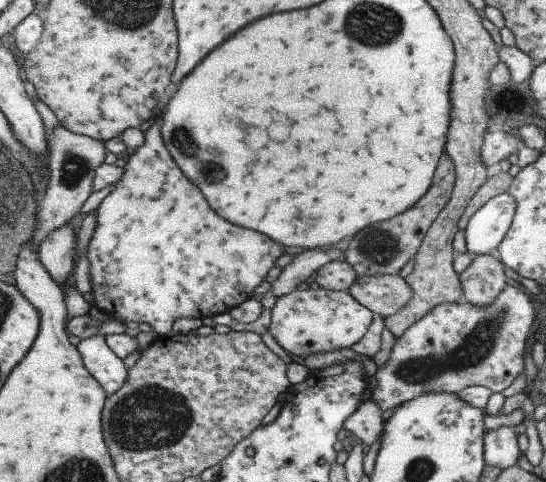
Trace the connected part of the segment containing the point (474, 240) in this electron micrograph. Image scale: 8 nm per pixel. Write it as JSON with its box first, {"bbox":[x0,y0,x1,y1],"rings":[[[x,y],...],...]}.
{"bbox":[463,192,515,256],"rings":[[[506,192],[482,204],[463,230],[467,253],[472,256],[495,254],[510,226],[515,206],[514,198]]]}

